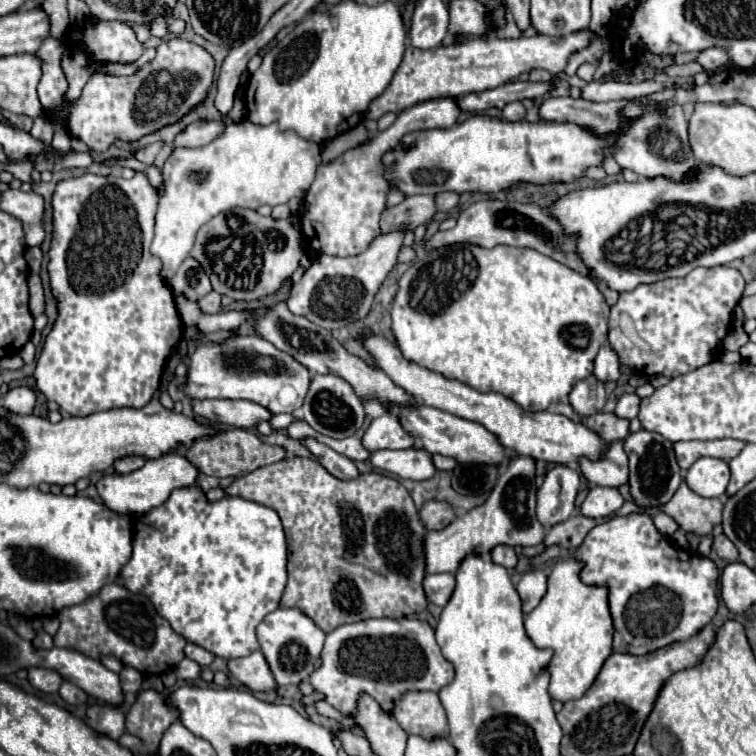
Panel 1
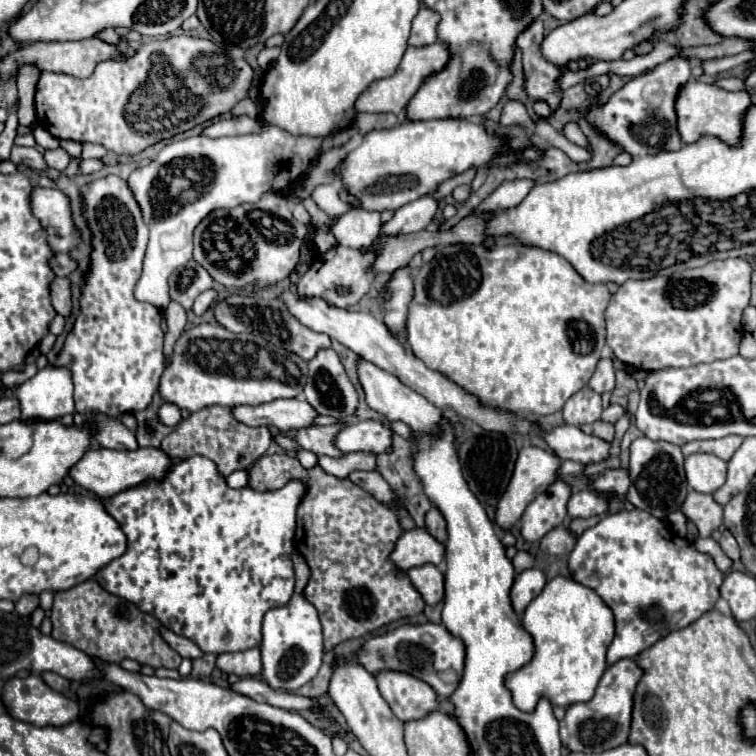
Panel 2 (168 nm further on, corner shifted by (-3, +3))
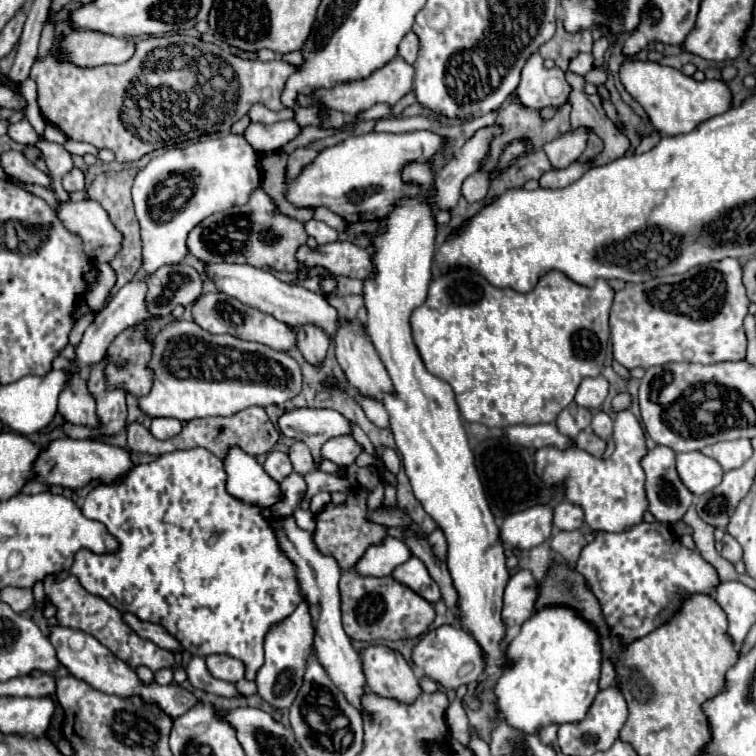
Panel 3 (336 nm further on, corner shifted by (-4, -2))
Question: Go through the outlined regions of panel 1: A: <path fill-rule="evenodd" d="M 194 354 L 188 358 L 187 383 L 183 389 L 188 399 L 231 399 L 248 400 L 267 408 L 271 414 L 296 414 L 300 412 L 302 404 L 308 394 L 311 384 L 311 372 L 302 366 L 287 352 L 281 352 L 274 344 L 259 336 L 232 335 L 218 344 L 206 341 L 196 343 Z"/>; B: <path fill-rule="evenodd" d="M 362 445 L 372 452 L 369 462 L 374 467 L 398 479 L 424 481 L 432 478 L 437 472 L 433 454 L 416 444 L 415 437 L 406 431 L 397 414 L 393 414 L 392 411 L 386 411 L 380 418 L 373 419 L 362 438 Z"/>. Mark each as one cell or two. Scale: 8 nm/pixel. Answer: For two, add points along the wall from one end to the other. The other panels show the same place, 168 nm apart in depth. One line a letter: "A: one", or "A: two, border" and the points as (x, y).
A: one
B: two, border (417, 445), (403, 449), (378, 449), (372, 452)

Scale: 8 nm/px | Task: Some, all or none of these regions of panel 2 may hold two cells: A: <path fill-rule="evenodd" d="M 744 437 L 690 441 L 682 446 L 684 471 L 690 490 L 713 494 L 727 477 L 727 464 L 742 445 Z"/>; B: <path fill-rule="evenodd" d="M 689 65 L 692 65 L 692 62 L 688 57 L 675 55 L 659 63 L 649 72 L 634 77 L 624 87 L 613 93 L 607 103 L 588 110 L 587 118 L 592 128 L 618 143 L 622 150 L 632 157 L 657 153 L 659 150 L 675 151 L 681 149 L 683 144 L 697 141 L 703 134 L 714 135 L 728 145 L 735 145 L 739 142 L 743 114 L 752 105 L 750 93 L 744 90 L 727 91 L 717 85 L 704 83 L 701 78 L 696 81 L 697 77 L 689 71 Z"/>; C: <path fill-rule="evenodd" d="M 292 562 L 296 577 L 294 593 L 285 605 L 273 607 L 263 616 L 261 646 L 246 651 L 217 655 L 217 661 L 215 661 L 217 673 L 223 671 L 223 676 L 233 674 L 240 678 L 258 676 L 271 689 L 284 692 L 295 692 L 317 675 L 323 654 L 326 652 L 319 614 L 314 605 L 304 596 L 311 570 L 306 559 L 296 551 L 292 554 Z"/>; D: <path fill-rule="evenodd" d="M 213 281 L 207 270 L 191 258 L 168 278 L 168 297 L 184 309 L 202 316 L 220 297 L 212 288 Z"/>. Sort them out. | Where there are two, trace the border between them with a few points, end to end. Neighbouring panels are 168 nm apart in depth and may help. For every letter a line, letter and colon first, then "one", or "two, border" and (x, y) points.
A: two, border (684, 456), (694, 452), (707, 452), (715, 454), (727, 462)
B: two, border (693, 75), (675, 94), (673, 106), (678, 136), (684, 143)
C: two, border (259, 648), (261, 665), (259, 676)
D: two, border (211, 288), (203, 290), (194, 299), (191, 306), (192, 309)

